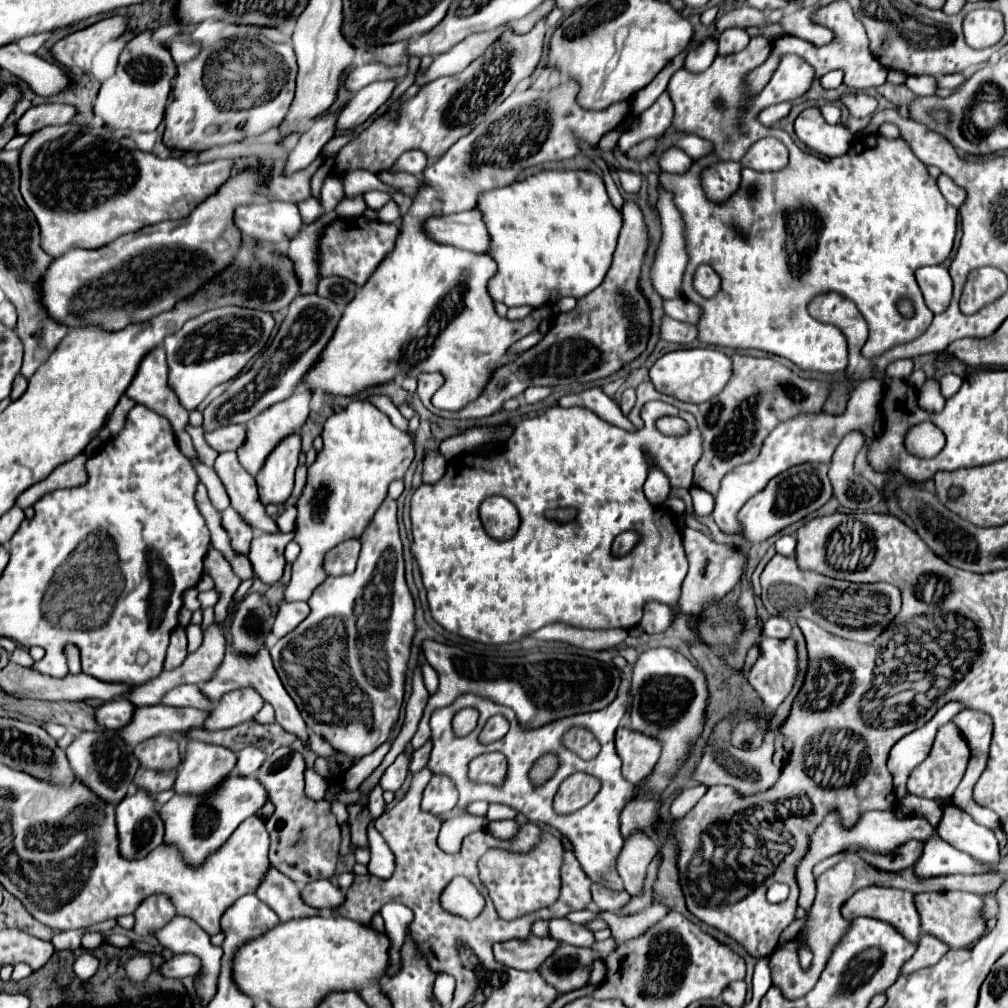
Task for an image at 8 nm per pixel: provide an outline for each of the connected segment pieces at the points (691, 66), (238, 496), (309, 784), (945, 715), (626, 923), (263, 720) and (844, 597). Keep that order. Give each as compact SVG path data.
M710 36L688 52L684 68L690 72L704 72L714 62L714 58L716 58L716 38Z
M224 452L218 454L214 468L226 486L226 492L232 500L232 506L252 524L252 528L262 532L276 532L276 522L264 512L264 506L258 498L256 480L242 468L242 464L236 458L236 452Z
M306 770L306 794L308 794L308 798L324 800L326 788L328 788L328 782L320 774L316 774L314 770Z
M950 702L944 708L940 708L936 712L936 716L922 728L906 734L904 738L900 738L892 750L890 750L890 758L888 758L888 770L894 778L894 792L896 798L902 800L908 790L906 790L906 780L912 774L912 770L924 762L924 758L930 754L932 742L934 742L934 734L936 730L950 722L958 712L962 712L964 706L960 702Z
M648 904L640 912L626 914L626 916L603 912L604 920L610 927L612 937L619 943L638 938L642 932L646 932L650 926L654 926L666 914L668 914L668 908L660 906L660 904Z
M266 702L264 706L262 706L262 710L254 716L254 722L258 722L258 724L272 724L272 722L276 722L276 718L274 718L274 712L272 712L272 706Z
M776 554L764 568L762 576L762 604L770 616L808 618L826 632L860 644L872 644L900 612L900 590L886 582L852 584L844 580L826 578L798 568L794 556Z

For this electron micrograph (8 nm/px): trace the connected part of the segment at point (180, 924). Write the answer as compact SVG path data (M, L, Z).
M176 916L168 926L156 932L156 938L160 946L166 946L176 954L188 952L202 960L202 972L196 978L196 990L198 998L206 1006L210 1002L210 996L216 994L216 974L220 974L222 948L214 946L210 942L210 934L204 932L188 916Z

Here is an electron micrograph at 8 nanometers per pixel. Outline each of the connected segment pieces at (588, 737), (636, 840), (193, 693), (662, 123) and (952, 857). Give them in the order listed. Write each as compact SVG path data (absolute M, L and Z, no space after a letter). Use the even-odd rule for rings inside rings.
M582 728L570 730L564 738L564 744L568 744L568 748L572 748L572 752L576 752L584 760L591 760L599 753L599 743L594 735Z
M636 832L624 840L624 848L618 856L618 872L624 880L624 890L630 896L642 894L646 870L654 856L656 856L656 842L650 836Z
M180 686L164 694L162 704L168 706L192 706L192 708L208 708L212 710L212 704L200 696L198 686Z
M662 92L660 98L646 112L642 112L640 124L634 130L622 134L618 142L618 150L626 154L638 142L664 134L672 126L672 118L674 118L674 104L670 100L670 94Z
M938 834L926 842L920 860L914 864L914 876L918 878L934 878L948 874L984 874L984 872L988 872L988 864L982 864L972 856L958 852Z

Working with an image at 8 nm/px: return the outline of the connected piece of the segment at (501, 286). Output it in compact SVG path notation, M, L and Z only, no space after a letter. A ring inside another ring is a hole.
M543 170L510 186L482 192L476 210L482 212L490 236L488 254L498 264L498 274L488 286L490 296L506 306L520 306L518 300L524 300L526 306L538 308L556 304L564 296L582 298L592 292L610 268L622 228L622 212L612 204L602 176L592 170Z

